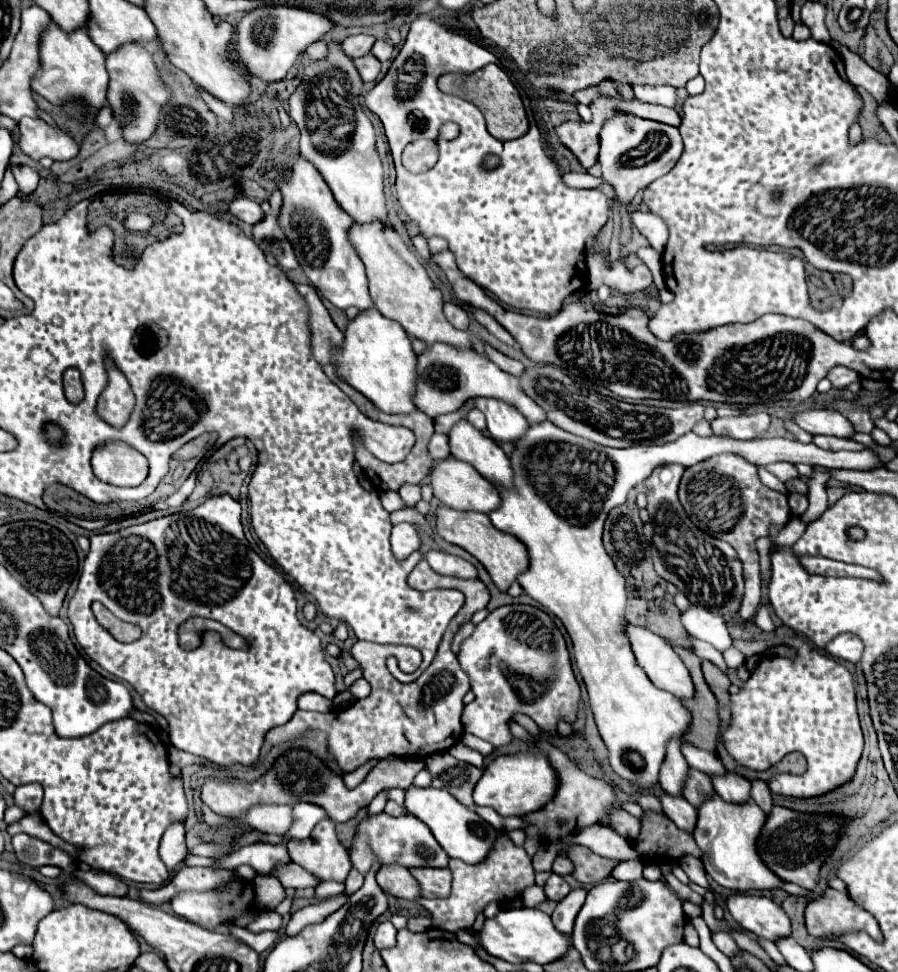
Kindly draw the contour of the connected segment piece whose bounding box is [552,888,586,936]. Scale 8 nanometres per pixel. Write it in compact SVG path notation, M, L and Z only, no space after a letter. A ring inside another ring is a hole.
M576 888L564 900L558 902L556 910L552 912L552 922L554 922L558 932L564 932L566 936L572 936L574 920L576 920L576 914L580 912L582 904L584 904L584 898L586 898L586 890Z

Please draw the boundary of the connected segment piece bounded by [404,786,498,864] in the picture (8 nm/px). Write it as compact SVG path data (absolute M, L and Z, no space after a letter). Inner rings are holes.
M410 786L406 790L404 810L408 814L416 816L418 820L422 820L430 828L430 832L434 834L434 838L438 840L438 844L444 848L444 852L450 858L458 858L466 864L482 862L488 856L488 852L492 850L492 844L498 836L498 830L494 830L474 810L460 804L454 796L450 796L450 792L444 792L442 788L432 788L432 786L430 788L416 788L416 786Z

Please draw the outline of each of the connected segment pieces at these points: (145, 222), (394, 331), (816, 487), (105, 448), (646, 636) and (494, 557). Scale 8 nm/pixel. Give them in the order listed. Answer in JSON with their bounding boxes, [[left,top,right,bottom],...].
[[124,212,152,232],[330,308,416,414],[800,468,830,524],[94,442,148,486],[624,624,694,698],[434,506,528,592]]

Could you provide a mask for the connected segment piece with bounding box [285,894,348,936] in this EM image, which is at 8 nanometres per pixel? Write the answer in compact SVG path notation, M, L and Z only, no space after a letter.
M340 894L340 896L326 898L326 900L318 902L318 904L300 908L298 912L294 912L294 914L290 916L290 922L288 922L288 926L286 926L285 933L288 936L295 936L304 926L308 926L308 924L324 922L332 912L336 912L338 908L342 908L346 902L348 902L348 896L346 896L346 894Z

